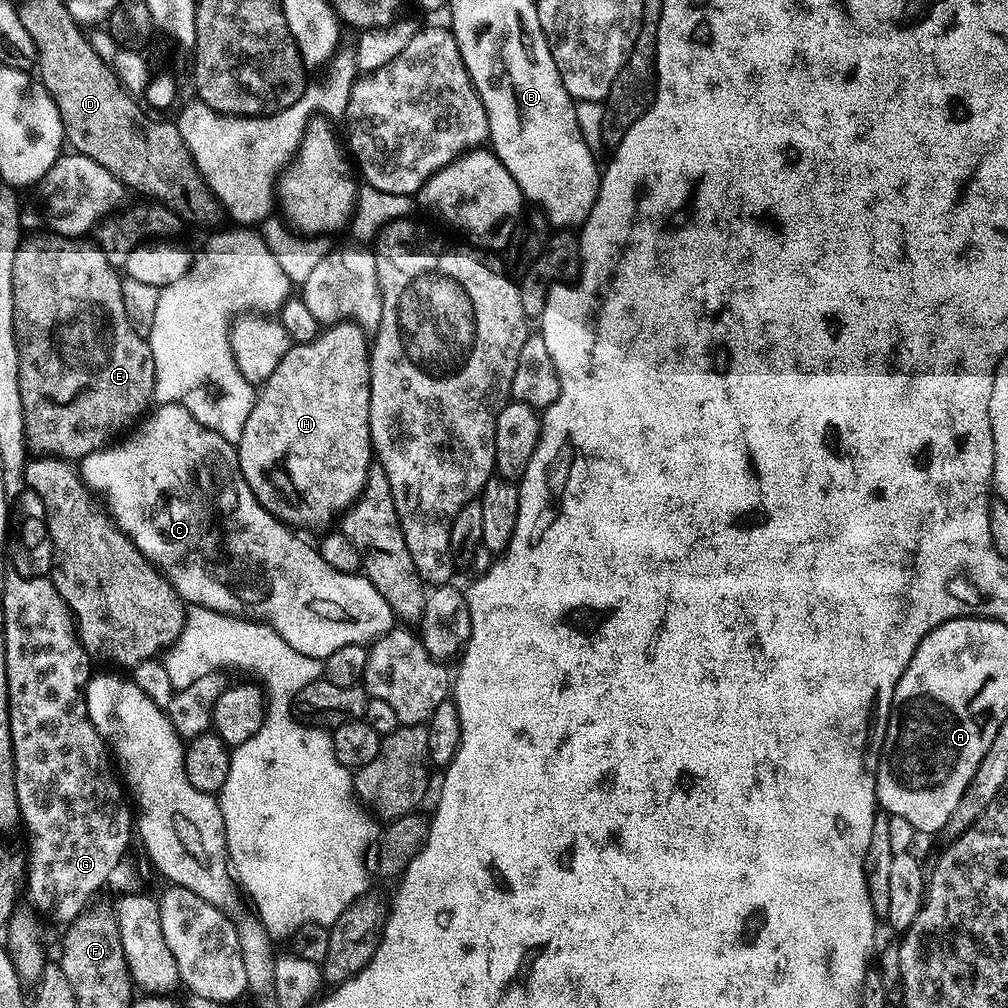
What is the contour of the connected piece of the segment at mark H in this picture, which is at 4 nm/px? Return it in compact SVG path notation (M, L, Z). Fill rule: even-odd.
M342 320L336 324L329 324L308 342L293 343L284 349L284 357L274 372L270 374L264 384L259 385L256 393L256 402L250 410L250 418L246 418L246 426L242 430L242 438L234 445L236 457L240 463L242 474L254 490L254 498L272 516L278 516L285 525L297 524L300 528L316 528L319 524L328 524L335 521L340 511L343 511L364 489L364 482L368 476L368 469L373 465L374 453L372 439L368 429L370 418L370 336L365 329L351 320Z

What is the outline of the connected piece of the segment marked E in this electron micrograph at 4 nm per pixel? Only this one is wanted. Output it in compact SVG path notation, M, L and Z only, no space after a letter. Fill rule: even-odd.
M47 234L30 241L23 241L14 258L14 332L18 342L19 354L19 390L22 395L24 427L26 427L27 445L37 453L53 455L69 462L83 460L90 453L105 447L121 428L129 429L150 407L154 400L154 360L147 339L134 331L126 318L122 303L121 277L115 267L109 263L99 245L84 243L86 241L55 234Z

